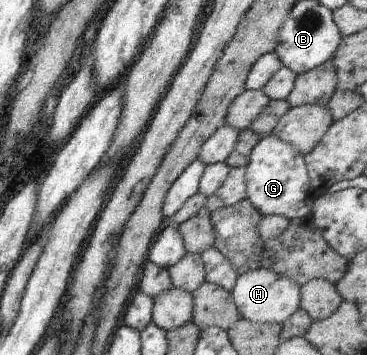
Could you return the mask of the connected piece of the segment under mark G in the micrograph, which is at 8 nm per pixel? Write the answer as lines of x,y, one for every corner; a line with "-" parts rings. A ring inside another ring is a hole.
273,134
261,138
250,153
245,178
246,197
262,215
282,216
290,221
310,215
316,192
311,186
304,155
296,153
290,143

